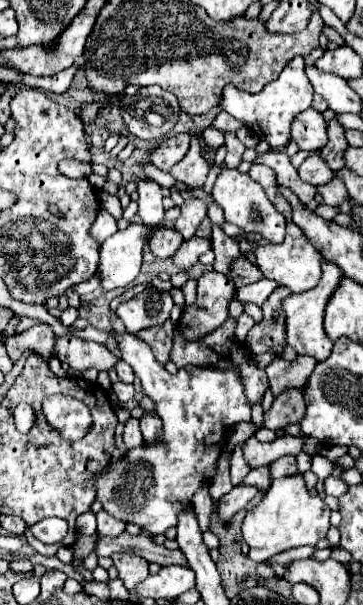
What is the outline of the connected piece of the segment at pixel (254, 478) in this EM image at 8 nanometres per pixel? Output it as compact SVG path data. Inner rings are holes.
M265 466L265 468L253 468L249 472L249 476L245 476L245 480L241 480L241 484L255 486L261 492L267 492L267 488L271 486L271 482L273 482L273 478L271 478L271 472L269 472L269 466Z

